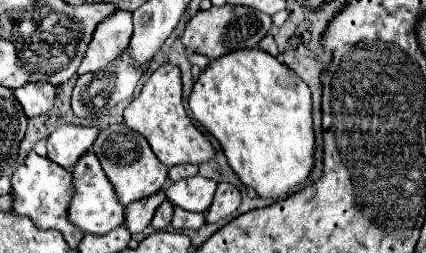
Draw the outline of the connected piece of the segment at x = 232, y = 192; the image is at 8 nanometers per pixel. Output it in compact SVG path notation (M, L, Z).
M218 183L216 195L214 195L214 203L208 209L206 221L218 221L222 217L232 215L242 201L242 193L238 187L234 187L232 183Z

